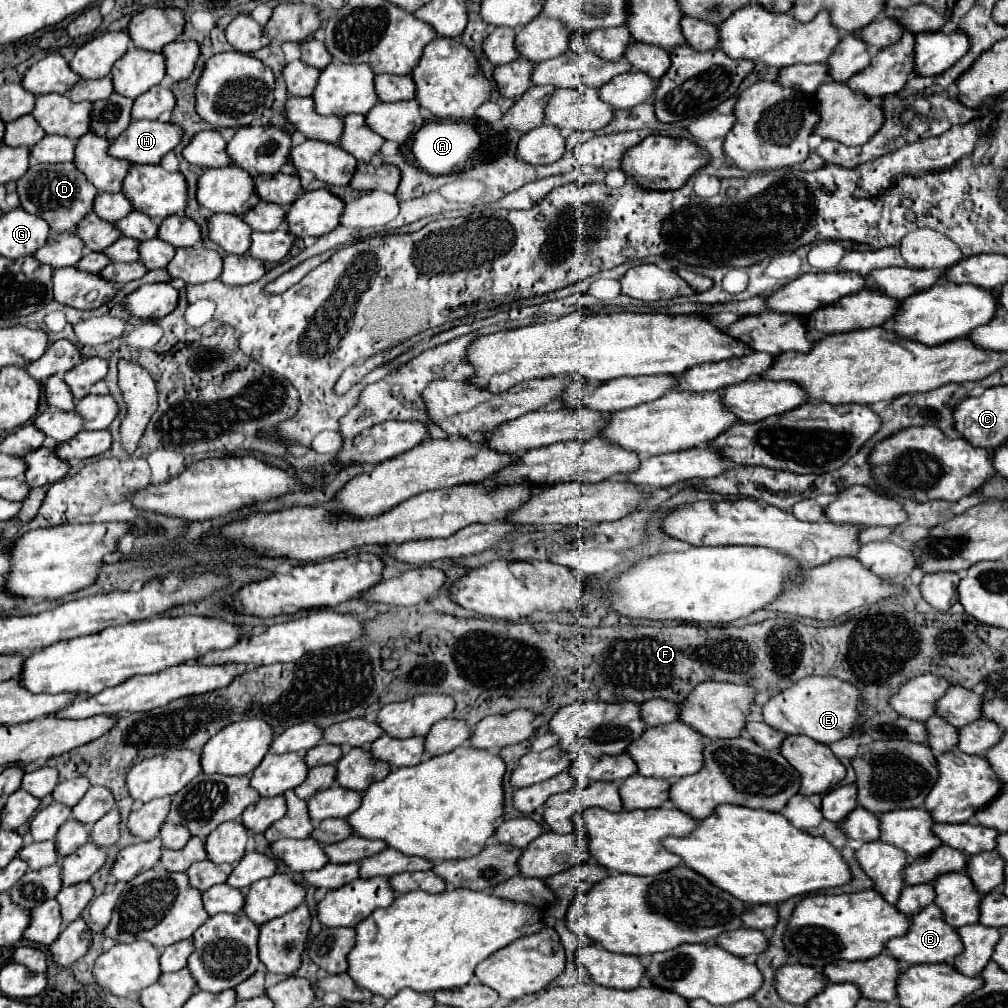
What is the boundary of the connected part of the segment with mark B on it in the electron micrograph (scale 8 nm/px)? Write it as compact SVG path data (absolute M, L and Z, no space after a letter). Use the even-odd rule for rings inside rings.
M932 903L926 909L922 909L918 915L912 917L912 927L904 937L890 939L886 943L886 949L892 957L896 957L900 963L906 965L918 965L918 963L944 963L952 961L962 953L962 941L956 933L956 929L950 929L946 921L942 921L942 911Z

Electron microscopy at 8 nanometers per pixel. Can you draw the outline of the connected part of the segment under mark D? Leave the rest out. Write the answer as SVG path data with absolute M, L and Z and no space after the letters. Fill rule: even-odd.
M32 163L18 179L18 195L24 211L42 217L56 233L64 233L74 231L78 221L92 211L98 191L86 181L86 177L82 177L82 173L78 173L78 169L74 169L74 163Z

